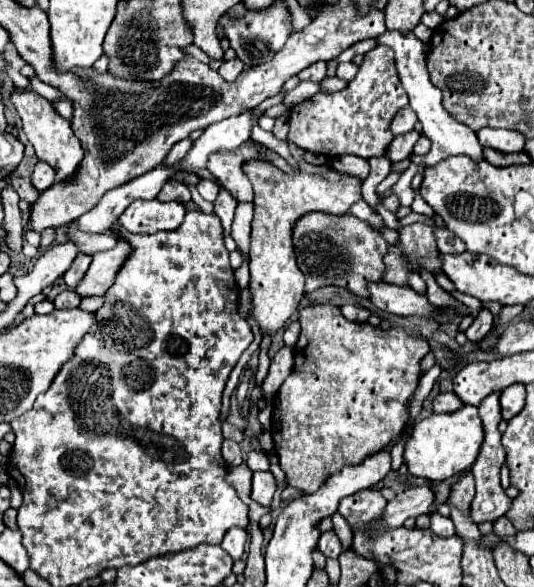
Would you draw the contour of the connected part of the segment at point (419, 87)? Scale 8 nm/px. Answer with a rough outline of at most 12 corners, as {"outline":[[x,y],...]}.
{"outline":[[386,32],[410,108],[432,140],[414,162],[432,166],[466,154],[482,158],[472,128],[442,106],[426,68],[426,44],[414,32]]}

